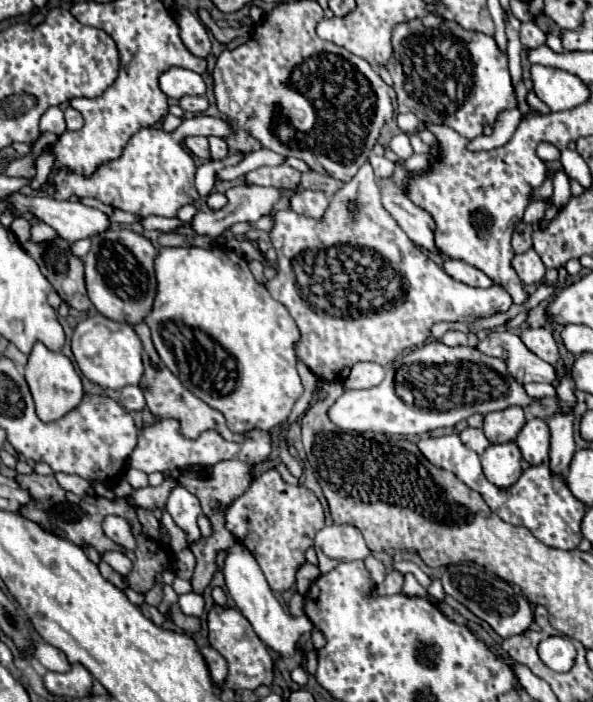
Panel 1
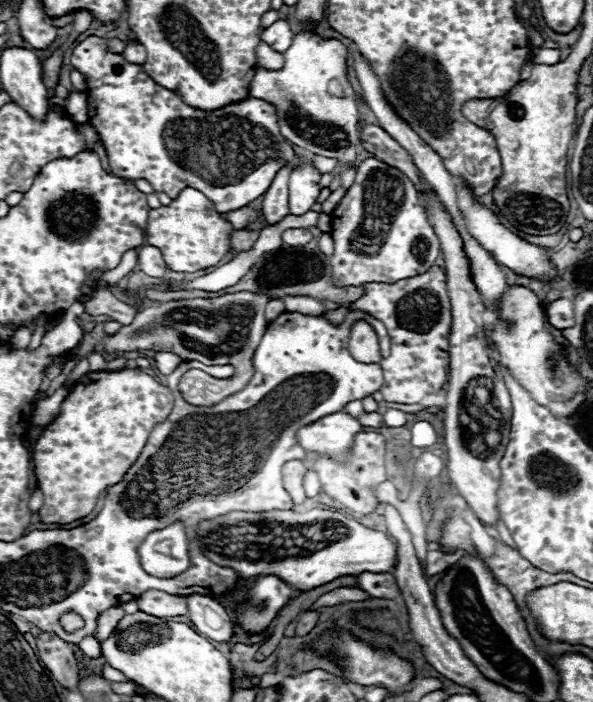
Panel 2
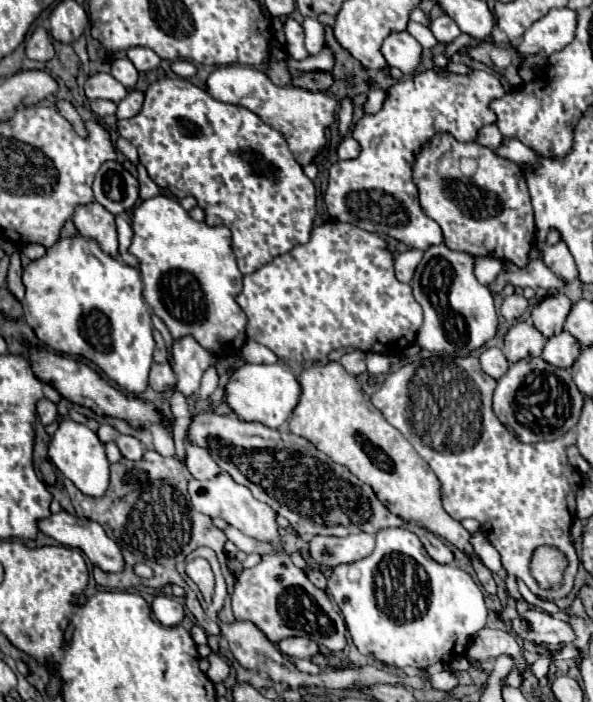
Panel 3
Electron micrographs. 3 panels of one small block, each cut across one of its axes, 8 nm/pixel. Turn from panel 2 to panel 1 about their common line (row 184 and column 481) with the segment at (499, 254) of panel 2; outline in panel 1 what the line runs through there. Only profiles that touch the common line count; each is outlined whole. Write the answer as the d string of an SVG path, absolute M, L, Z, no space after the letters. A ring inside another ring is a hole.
M514 442L488 446L480 462L486 480L498 488L510 488L522 474L522 456Z

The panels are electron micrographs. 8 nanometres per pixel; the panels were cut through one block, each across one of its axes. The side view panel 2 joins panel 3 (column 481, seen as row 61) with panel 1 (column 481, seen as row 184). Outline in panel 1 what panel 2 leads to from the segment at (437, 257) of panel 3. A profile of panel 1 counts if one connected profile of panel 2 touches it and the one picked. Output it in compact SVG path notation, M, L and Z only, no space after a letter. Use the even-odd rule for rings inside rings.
M492 330L478 346L480 352L496 358L504 358L508 362L508 372L520 384L528 382L556 382L558 374L552 364L540 360L534 352L530 352L520 336L510 330Z

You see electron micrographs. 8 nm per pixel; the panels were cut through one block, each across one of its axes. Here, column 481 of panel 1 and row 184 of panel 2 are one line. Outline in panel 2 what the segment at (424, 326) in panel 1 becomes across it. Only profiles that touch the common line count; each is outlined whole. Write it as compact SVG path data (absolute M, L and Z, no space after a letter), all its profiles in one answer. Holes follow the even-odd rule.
M304 156L302 166L292 170L290 182L288 182L288 204L292 214L300 216L310 210L310 206L316 202L320 194L320 186L318 186L320 178L322 174L314 168L312 158Z

